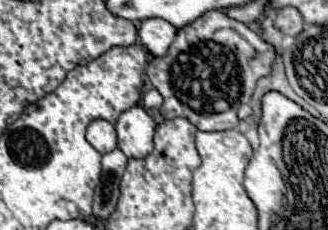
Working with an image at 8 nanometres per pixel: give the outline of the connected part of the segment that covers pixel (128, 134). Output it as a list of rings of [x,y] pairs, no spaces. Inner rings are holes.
[[[135,105],[121,113],[115,123],[119,149],[133,159],[143,159],[153,151],[153,133],[155,121],[147,115],[141,105]]]

